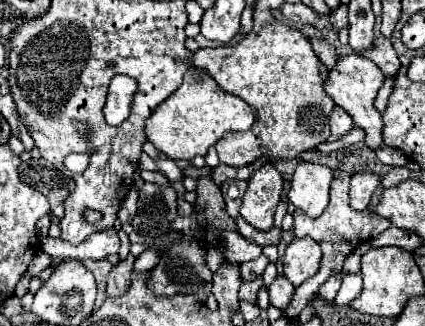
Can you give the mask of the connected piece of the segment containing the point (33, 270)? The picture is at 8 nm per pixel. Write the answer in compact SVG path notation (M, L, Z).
M37 253L37 255L33 257L27 273L31 273L33 277L37 277L37 275L39 275L43 269L47 269L49 265L51 265L51 257L49 257L47 253Z

